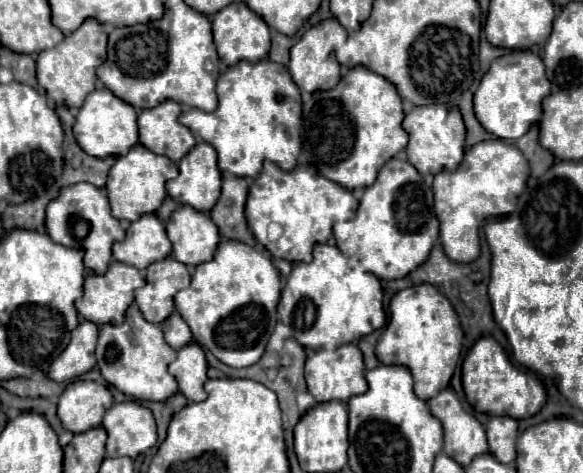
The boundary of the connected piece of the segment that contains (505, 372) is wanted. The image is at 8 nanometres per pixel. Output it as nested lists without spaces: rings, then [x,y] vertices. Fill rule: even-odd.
[[[492,336],[480,338],[472,346],[470,354],[463,359],[462,386],[466,392],[466,400],[476,412],[484,412],[490,416],[512,416],[516,420],[534,416],[547,399],[545,387],[538,376],[514,368],[506,358],[502,346]]]

